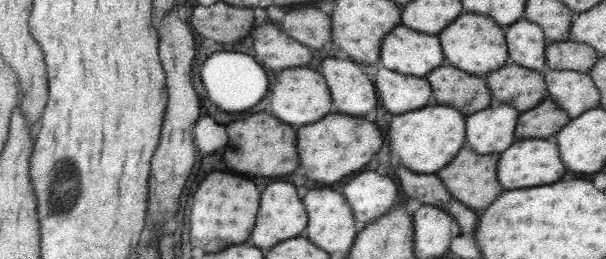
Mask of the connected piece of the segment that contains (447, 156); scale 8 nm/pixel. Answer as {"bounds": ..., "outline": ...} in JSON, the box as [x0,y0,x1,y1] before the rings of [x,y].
{"bounds":[388,102,466,174],"outline":[[[435,102],[403,114],[393,114],[388,126],[389,152],[398,157],[400,165],[414,173],[435,174],[448,165],[465,144],[465,123],[466,116],[460,111]]]}

